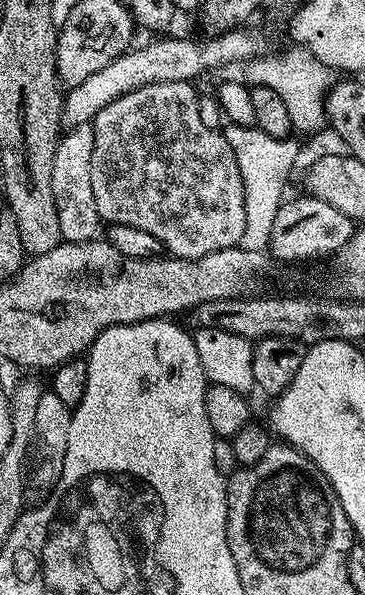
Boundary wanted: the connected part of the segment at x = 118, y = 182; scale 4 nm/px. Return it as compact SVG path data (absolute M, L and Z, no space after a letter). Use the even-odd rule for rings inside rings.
M164 81L163 83L149 83L132 93L124 93L124 97L116 97L92 120L94 129L94 148L92 149L92 194L96 196L96 209L103 224L130 225L136 229L144 229L144 233L152 233L156 241L160 241L163 248L171 256L179 259L199 259L208 253L216 253L220 249L239 246L240 237L244 234L244 181L241 179L240 166L228 141L222 131L208 129L200 118L199 92L194 92L193 82Z

